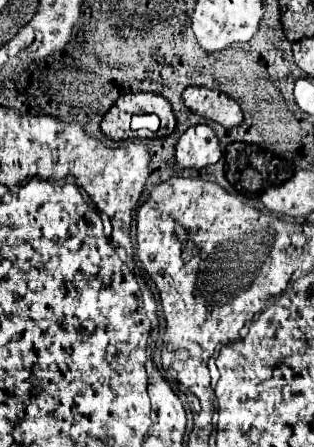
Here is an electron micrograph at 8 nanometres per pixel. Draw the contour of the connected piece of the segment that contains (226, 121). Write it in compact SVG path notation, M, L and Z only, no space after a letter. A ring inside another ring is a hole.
M188 87L182 93L184 105L194 111L196 115L216 121L222 127L234 127L242 123L242 111L240 105L230 99L226 93L220 93L216 89L206 87Z

